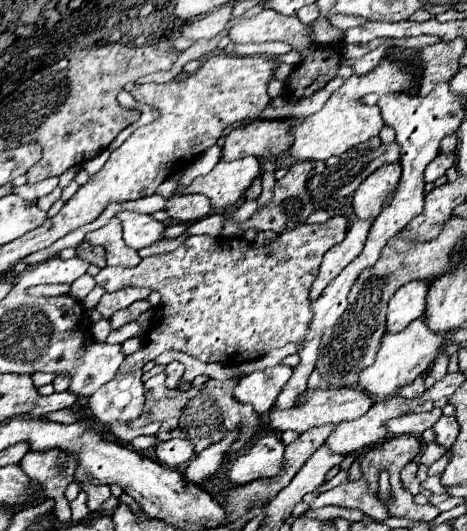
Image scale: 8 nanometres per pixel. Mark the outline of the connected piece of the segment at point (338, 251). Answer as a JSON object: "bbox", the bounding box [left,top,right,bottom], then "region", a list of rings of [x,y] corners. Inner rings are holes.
{"bbox":[311,219,373,299],"region":[[[355,219],[351,229],[347,231],[347,237],[325,253],[321,269],[319,269],[319,277],[315,279],[311,287],[311,299],[317,299],[321,291],[361,253],[367,233],[371,229],[371,223],[373,219]]]}

